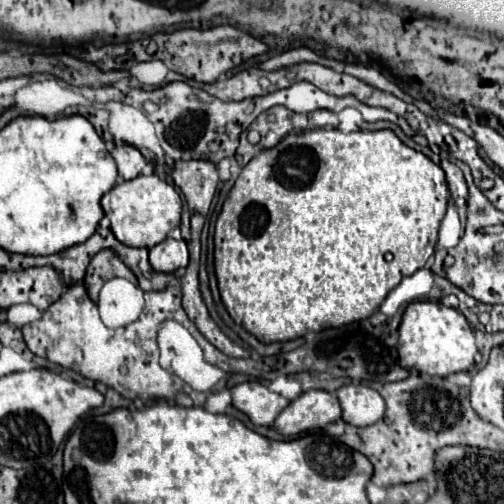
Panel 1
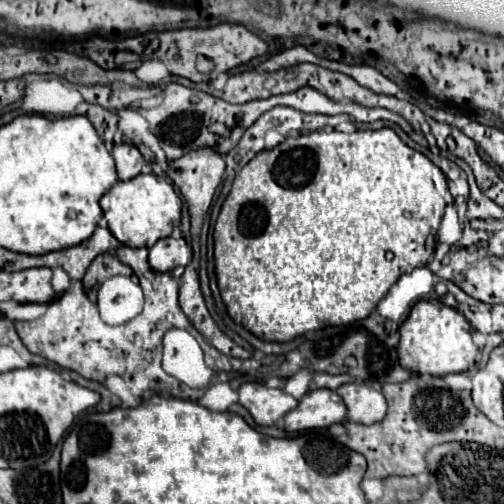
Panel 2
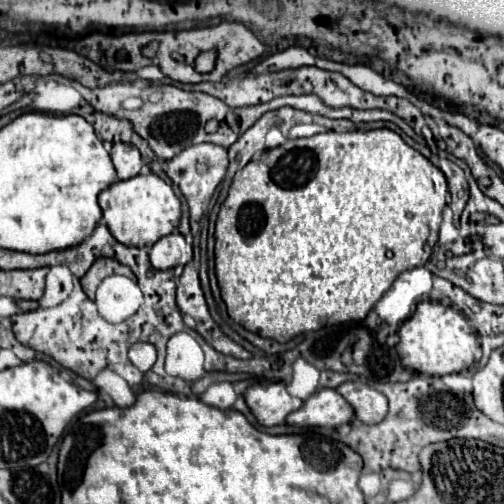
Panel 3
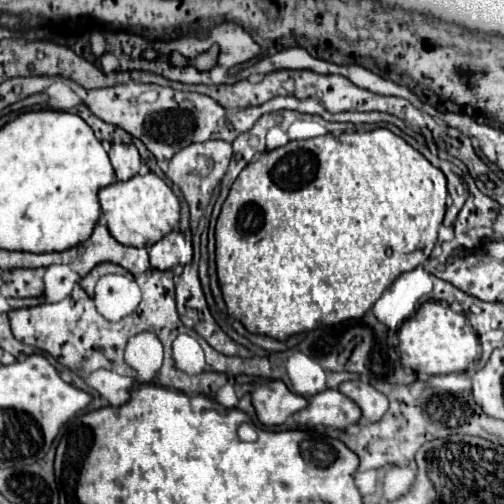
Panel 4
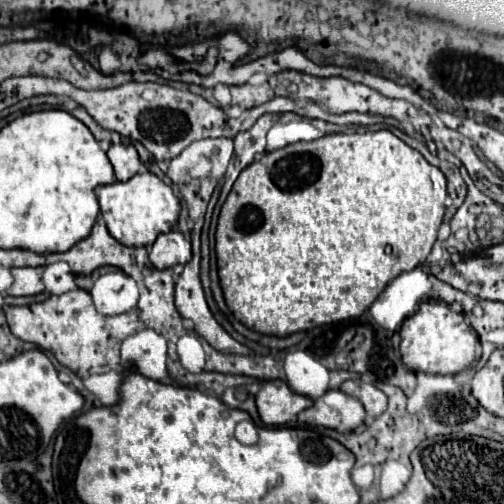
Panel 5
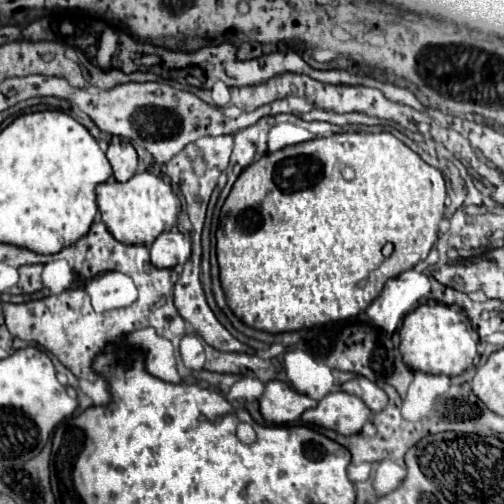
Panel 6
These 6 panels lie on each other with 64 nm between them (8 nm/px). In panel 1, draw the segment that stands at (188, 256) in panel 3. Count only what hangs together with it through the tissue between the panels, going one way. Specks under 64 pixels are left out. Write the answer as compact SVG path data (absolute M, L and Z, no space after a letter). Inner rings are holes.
M166 238L149 250L149 263L156 272L176 272L188 264L188 248L184 240Z

